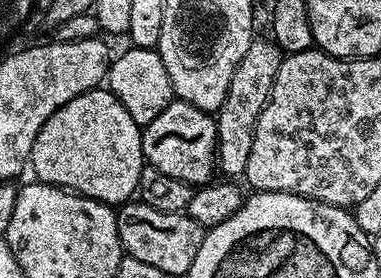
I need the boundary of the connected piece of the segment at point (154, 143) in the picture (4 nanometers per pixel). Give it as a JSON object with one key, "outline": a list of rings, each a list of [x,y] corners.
{"outline":[[[178,98],[171,101],[153,122],[142,129],[143,154],[146,163],[157,166],[165,174],[192,186],[207,186],[217,172],[219,130],[217,120],[210,112],[202,112],[197,106]]]}

